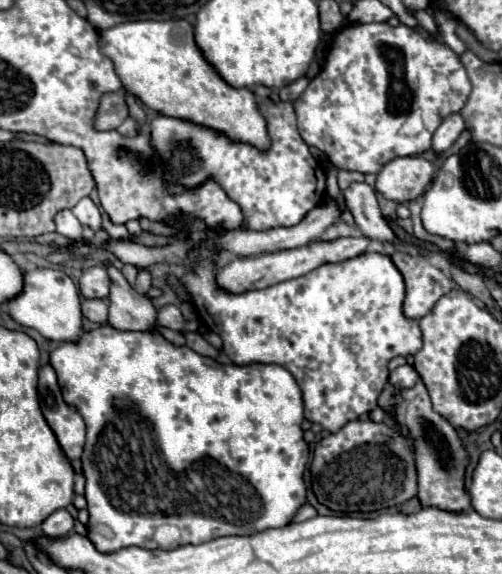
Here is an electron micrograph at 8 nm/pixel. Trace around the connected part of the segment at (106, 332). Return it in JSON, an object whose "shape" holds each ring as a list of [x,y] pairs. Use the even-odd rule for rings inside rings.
{"shape":[[[102,325],[94,331],[88,331],[86,335],[82,335],[78,343],[62,343],[58,349],[50,353],[50,365],[54,367],[58,375],[64,401],[70,407],[74,407],[86,423],[82,471],[86,475],[86,499],[88,499],[88,511],[90,511],[88,539],[96,545],[98,551],[112,553],[112,551],[118,551],[120,547],[130,547],[130,545],[144,547],[144,549],[158,549],[156,541],[152,539],[152,533],[158,525],[164,525],[164,523],[172,523],[182,531],[180,541],[176,541],[172,547],[180,547],[186,543],[198,545],[198,543],[212,541],[216,537],[226,537],[226,535],[252,535],[264,529],[288,525],[292,517],[296,515],[296,511],[306,503],[304,469],[306,469],[306,459],[310,455],[310,449],[304,441],[304,433],[300,427],[304,419],[302,393],[292,373],[288,373],[284,367],[260,365],[260,363],[222,365],[210,357],[202,357],[194,353],[188,347],[176,347],[158,333],[132,333],[132,331],[112,329],[110,325]],[[194,463],[196,463],[196,471],[190,469]]]}

